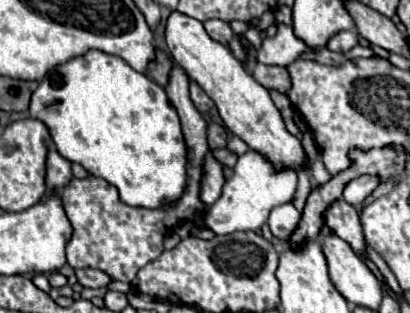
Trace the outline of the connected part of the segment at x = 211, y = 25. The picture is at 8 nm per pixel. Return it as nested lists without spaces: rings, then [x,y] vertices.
[[[206,20],[204,22],[204,28],[208,32],[208,36],[220,44],[226,44],[228,42],[228,34],[226,34],[226,22],[222,20]]]

